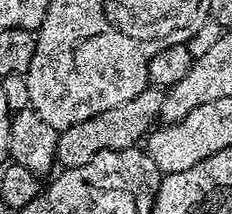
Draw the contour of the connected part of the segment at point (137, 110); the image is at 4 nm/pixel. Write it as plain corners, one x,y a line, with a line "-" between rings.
153,86
146,87
134,99
114,106
113,109
104,110
100,114
94,114
84,122
68,127
66,131
57,135
57,163
63,169
73,169
86,165
94,154
101,153
102,150
122,150
135,147
159,119
164,93
163,89

